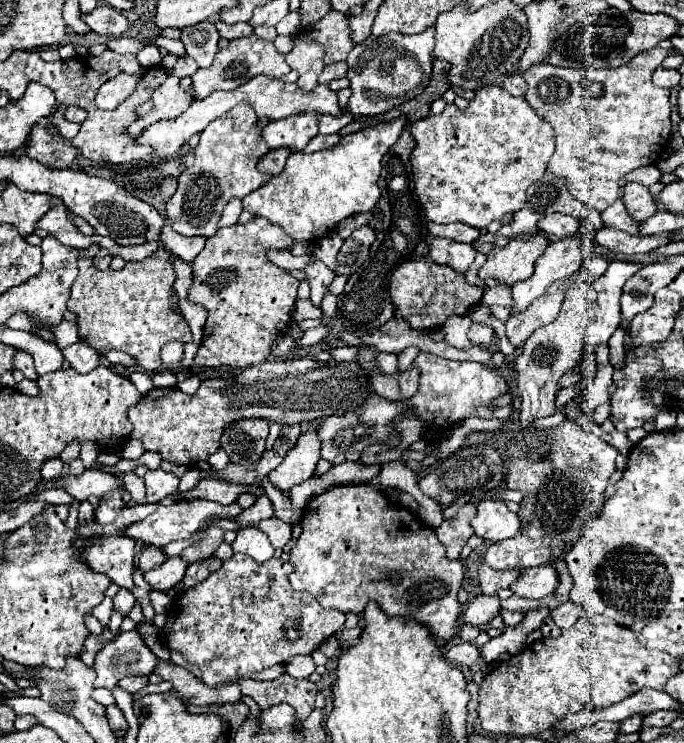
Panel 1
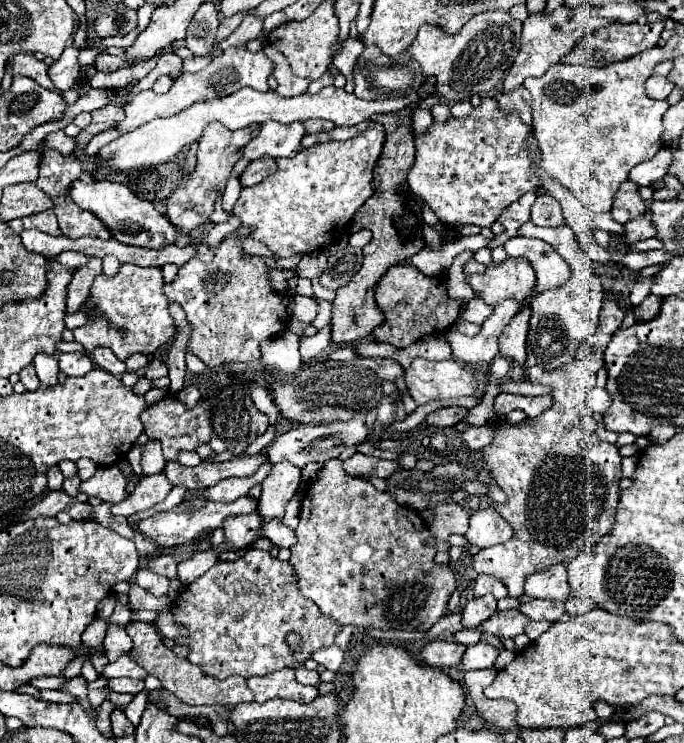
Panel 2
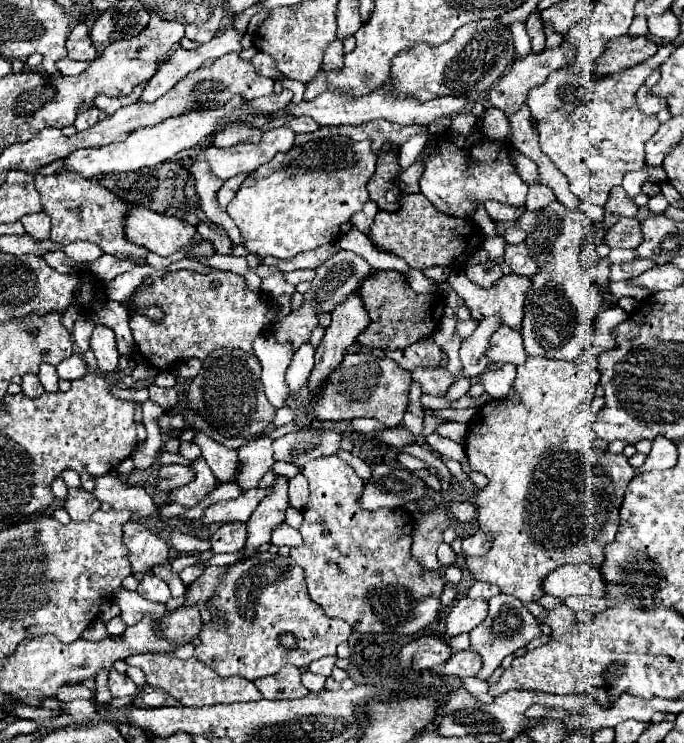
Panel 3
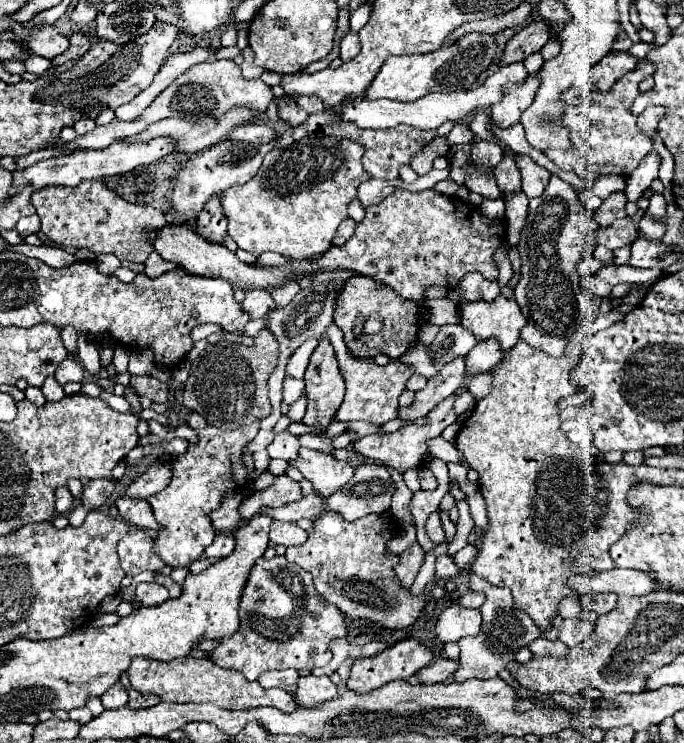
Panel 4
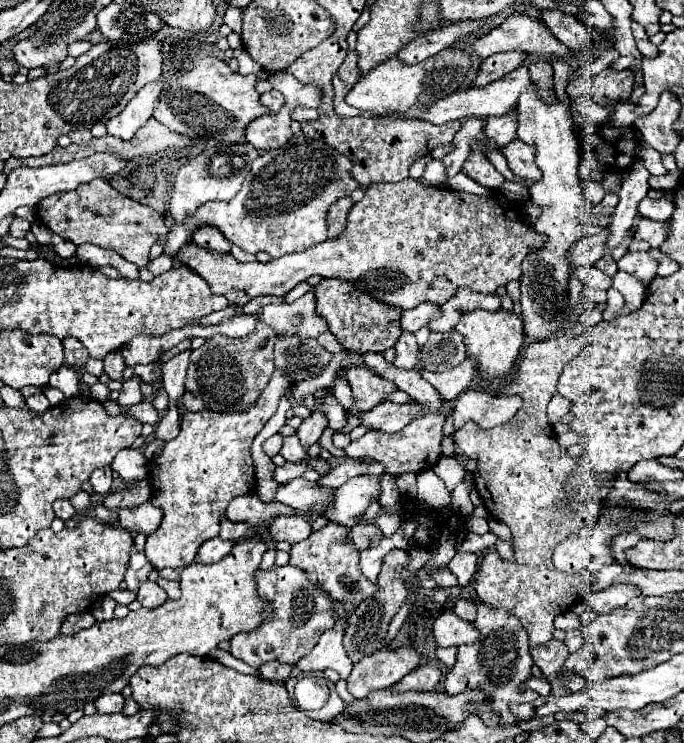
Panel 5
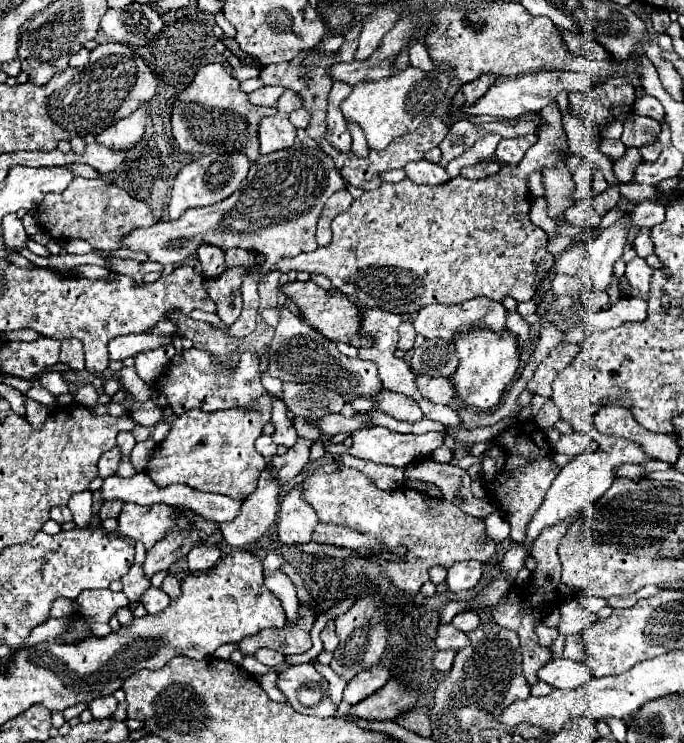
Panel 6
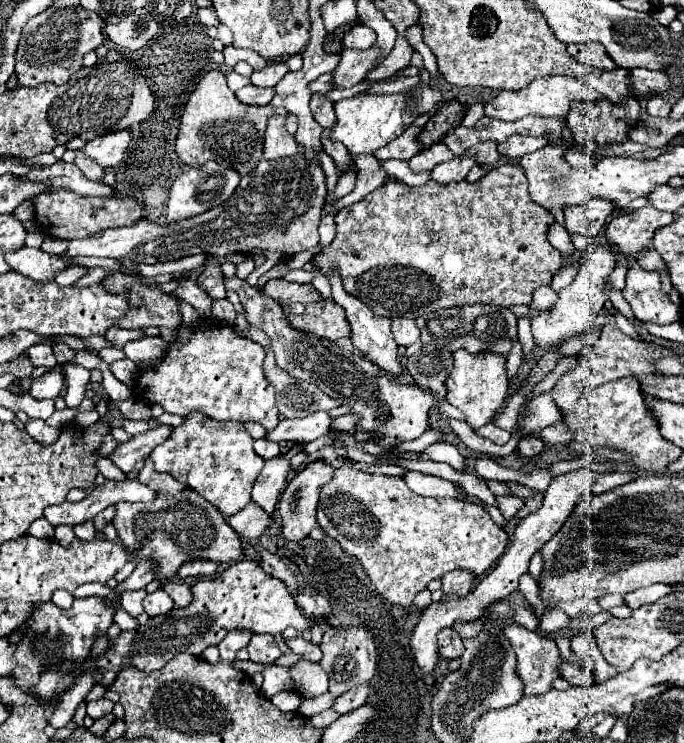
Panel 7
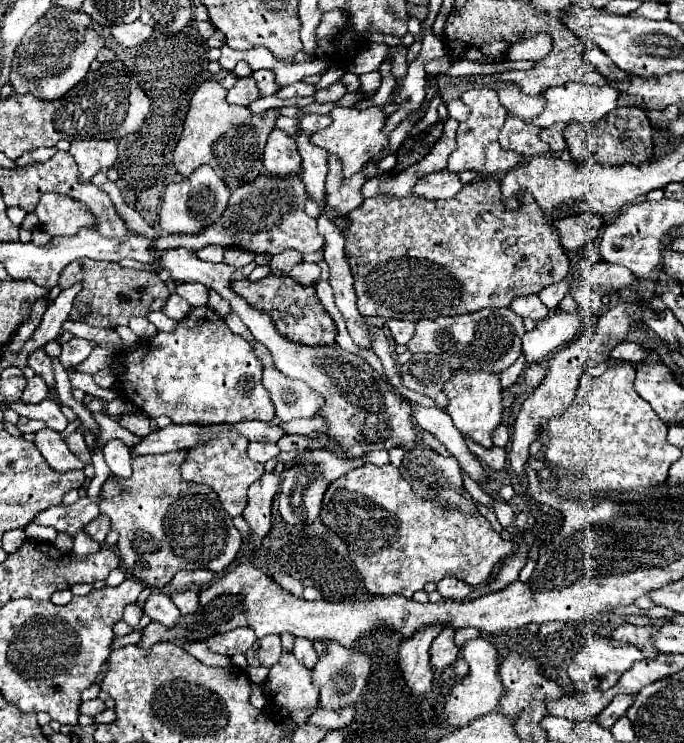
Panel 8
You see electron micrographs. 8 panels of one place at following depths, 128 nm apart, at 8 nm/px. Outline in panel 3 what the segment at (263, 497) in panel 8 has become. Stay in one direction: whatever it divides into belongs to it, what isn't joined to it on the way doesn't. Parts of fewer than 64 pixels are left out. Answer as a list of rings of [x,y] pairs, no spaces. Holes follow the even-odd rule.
[[[358,292],[346,296],[346,300],[332,310],[332,322],[326,328],[326,334],[316,350],[316,364],[308,380],[308,390],[316,392],[330,372],[340,364],[344,352],[350,344],[356,342],[356,336],[366,330],[370,316],[364,308],[364,302]]]

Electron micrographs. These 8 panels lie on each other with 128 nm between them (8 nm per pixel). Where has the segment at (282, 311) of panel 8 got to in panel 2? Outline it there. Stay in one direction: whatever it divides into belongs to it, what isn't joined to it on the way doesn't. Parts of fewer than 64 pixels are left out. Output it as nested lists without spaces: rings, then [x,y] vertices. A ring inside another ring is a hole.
[[[412,264],[392,266],[376,286],[376,302],[386,314],[386,322],[372,332],[380,342],[388,342],[396,348],[406,348],[414,340],[420,340],[426,334],[440,334],[448,330],[460,316],[462,302],[452,300],[446,290],[444,276],[424,276]]]

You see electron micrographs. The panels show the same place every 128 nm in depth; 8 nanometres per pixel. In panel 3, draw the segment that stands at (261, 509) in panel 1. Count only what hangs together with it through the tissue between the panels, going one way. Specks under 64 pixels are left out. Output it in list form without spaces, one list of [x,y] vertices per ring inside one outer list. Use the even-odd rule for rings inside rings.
[[[228,522],[222,524],[214,536],[210,538],[212,542],[212,552],[240,552],[246,544],[246,522]]]

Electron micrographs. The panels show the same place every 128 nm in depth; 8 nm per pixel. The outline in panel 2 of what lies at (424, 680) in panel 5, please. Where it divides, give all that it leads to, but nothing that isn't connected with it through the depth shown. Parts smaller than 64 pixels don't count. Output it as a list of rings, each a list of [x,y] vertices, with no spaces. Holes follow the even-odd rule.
[[[478,642],[466,648],[464,660],[460,662],[462,670],[478,670],[478,668],[492,668],[494,660],[498,658],[498,648],[486,642]]]

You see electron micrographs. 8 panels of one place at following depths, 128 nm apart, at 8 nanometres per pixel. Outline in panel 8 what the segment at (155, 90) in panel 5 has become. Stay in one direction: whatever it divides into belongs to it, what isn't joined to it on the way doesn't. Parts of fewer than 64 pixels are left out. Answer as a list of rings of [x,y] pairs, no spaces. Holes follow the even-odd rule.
[[[80,140],[72,142],[70,154],[80,168],[82,178],[90,182],[98,170],[114,166],[118,158],[118,144],[116,140]]]

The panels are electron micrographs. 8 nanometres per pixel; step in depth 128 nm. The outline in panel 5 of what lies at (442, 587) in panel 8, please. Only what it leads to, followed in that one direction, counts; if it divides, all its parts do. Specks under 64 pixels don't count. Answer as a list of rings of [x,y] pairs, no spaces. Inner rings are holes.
[[[458,552],[448,564],[448,568],[456,574],[460,586],[466,586],[474,578],[476,566],[478,566],[478,558],[472,552]]]

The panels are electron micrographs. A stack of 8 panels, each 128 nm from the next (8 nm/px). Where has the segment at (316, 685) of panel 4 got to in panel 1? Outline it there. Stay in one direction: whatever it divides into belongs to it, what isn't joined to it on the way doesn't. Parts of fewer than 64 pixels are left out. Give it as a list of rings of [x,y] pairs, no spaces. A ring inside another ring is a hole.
[[[298,654],[298,656],[292,656],[290,662],[284,668],[294,678],[308,678],[316,670],[316,664],[314,664],[314,660],[312,660],[310,654],[306,654],[306,656]]]

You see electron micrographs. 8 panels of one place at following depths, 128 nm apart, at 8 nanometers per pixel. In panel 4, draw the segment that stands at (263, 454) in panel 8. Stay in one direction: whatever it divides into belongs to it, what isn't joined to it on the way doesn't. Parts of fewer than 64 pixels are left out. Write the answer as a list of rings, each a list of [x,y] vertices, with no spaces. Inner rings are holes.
[[[280,432],[280,434],[276,434],[274,442],[268,446],[270,458],[282,458],[282,460],[286,460],[286,462],[296,460],[298,450],[300,450],[300,442],[298,442],[298,438],[292,436],[290,432]]]

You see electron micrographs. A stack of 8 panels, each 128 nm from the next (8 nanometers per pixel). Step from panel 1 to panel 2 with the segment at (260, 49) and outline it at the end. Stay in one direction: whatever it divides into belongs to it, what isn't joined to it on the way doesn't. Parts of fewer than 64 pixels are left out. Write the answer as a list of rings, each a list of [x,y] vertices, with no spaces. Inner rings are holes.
[[[228,48],[220,54],[214,56],[214,60],[200,72],[196,74],[180,74],[178,80],[172,84],[170,92],[164,94],[164,96],[158,96],[154,94],[152,90],[142,90],[138,92],[126,106],[126,118],[118,124],[120,130],[124,132],[130,132],[154,118],[160,118],[160,116],[172,116],[188,106],[192,106],[194,102],[198,100],[210,100],[210,98],[218,98],[218,96],[228,96],[244,86],[252,86],[260,92],[266,92],[270,90],[268,88],[268,76],[272,74],[274,70],[274,62],[262,52],[250,52],[248,48]]]

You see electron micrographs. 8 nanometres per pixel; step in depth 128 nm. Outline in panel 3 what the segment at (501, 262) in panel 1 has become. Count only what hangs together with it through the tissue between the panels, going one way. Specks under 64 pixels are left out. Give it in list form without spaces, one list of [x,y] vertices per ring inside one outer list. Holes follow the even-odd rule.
[[[456,268],[456,272],[450,274],[448,282],[458,292],[458,296],[464,300],[464,304],[470,308],[472,318],[476,322],[486,316],[500,316],[502,324],[506,324],[510,328],[518,328],[522,324],[524,298],[526,298],[528,288],[532,286],[528,276],[518,276],[518,274],[510,272],[510,274],[504,274],[496,284],[492,284],[492,288],[480,288],[478,284],[472,284],[472,280],[468,280],[468,276],[464,274],[464,268]]]

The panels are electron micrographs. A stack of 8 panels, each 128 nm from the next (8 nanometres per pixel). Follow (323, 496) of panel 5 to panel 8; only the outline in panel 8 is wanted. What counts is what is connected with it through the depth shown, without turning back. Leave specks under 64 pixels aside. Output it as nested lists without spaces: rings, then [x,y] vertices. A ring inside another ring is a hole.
[[[366,464],[334,480],[324,494],[320,520],[324,526],[338,532],[338,536],[346,542],[350,558],[362,574],[368,592],[376,596],[402,594],[404,598],[412,598],[412,594],[422,590],[424,584],[440,582],[446,576],[460,578],[466,584],[478,588],[488,582],[492,568],[514,552],[514,542],[502,540],[502,536],[482,514],[462,514],[460,510],[444,508],[434,504],[434,500],[416,496],[410,484],[400,476],[398,468],[392,464],[380,468]]]

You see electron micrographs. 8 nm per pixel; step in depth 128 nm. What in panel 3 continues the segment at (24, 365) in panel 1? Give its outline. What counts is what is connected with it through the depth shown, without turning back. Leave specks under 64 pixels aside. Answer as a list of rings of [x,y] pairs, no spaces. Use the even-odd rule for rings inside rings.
[[[22,376],[22,384],[20,386],[22,386],[24,394],[30,396],[30,398],[38,398],[44,392],[38,376]]]

